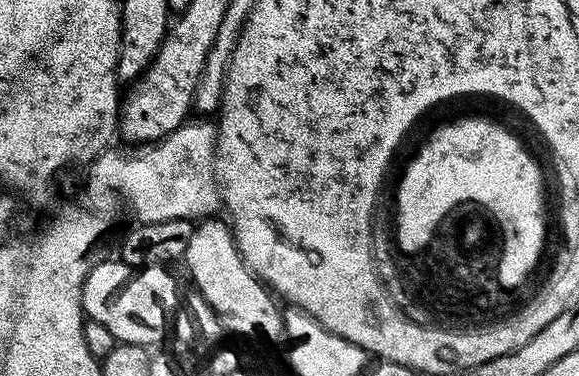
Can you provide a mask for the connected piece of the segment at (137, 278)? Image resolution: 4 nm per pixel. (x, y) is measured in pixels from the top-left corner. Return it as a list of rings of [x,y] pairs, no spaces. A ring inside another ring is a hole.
[[[98,261],[85,281],[83,302],[85,313],[103,328],[108,328],[118,343],[130,342],[140,346],[152,347],[153,342],[161,342],[171,330],[171,319],[178,313],[183,301],[181,282],[164,266],[147,266],[138,269],[121,286],[120,261]]]

